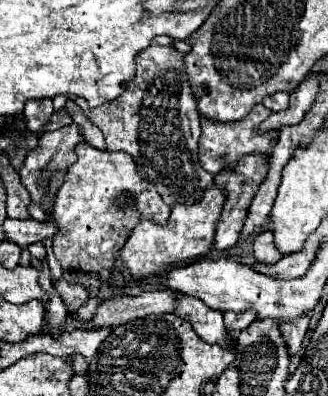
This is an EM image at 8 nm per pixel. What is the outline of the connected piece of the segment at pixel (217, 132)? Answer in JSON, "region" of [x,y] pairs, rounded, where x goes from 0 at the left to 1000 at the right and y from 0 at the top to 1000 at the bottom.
{"region":[[[784,265],[771,270],[771,280],[759,290],[790,290],[790,295],[747,295],[723,311],[649,311],[619,301],[613,306],[613,351],[607,351],[607,402],[625,432],[637,432],[643,442],[668,442],[686,427],[716,427],[716,417],[729,412],[735,396],[765,391],[765,386],[814,386],[845,366],[851,356],[851,326],[829,331],[790,331],[790,316],[826,290],[826,280],[808,265]]]}

